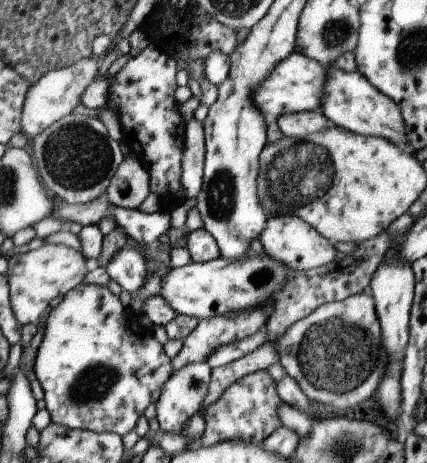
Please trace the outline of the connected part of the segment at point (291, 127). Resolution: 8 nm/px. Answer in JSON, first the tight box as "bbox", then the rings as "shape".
{"bbox":[276,112,328,138],"shape":[[[292,112],[282,114],[276,120],[281,132],[290,138],[302,138],[328,128],[328,119],[322,112]]]}

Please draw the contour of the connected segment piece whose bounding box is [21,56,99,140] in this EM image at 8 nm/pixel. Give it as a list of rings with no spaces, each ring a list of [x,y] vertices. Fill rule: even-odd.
[[[90,56],[79,60],[76,64],[61,69],[52,69],[41,76],[28,89],[28,94],[23,104],[21,114],[21,130],[30,140],[38,136],[40,132],[52,126],[54,122],[63,116],[70,115],[78,105],[82,104],[82,94],[90,86],[98,75],[98,57]]]

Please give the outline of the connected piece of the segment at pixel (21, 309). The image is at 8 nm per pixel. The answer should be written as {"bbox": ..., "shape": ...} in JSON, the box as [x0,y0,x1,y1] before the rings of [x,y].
{"bbox":[7,243,89,327],"shape":[[[46,243],[26,253],[14,251],[8,255],[7,266],[10,306],[18,324],[23,327],[30,323],[38,324],[40,316],[46,312],[50,302],[58,295],[67,295],[89,272],[85,256],[64,244]]]}

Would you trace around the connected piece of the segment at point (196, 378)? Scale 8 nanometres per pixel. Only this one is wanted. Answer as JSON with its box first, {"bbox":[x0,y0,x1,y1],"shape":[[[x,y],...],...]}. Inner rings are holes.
{"bbox":[156,362,212,434],"shape":[[[197,362],[196,364],[188,364],[180,370],[171,373],[168,382],[162,388],[162,394],[156,402],[157,420],[159,428],[165,433],[182,434],[185,424],[190,420],[191,416],[201,412],[202,404],[208,392],[210,384],[212,368],[208,363]]]}

